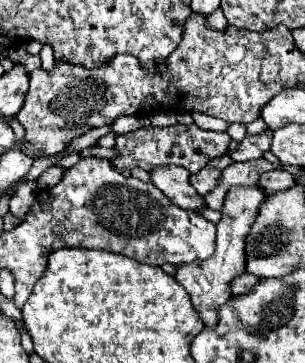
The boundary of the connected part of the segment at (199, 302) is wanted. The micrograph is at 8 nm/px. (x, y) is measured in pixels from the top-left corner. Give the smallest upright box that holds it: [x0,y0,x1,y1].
[174,186,264,326]

